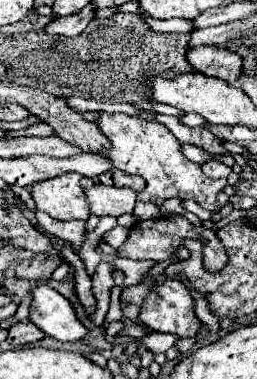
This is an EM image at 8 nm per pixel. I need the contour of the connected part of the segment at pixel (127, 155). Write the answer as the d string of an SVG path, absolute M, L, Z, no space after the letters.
M101 112L99 128L111 140L111 150L107 152L107 156L109 160L113 160L113 166L127 174L141 176L149 184L149 194L139 194L137 200L161 206L169 198L181 198L181 200L195 200L199 206L203 206L213 214L221 210L217 194L227 186L227 178L217 178L217 180L207 178L201 172L199 164L183 156L179 140L163 124L141 120L137 116L127 116L127 114Z

